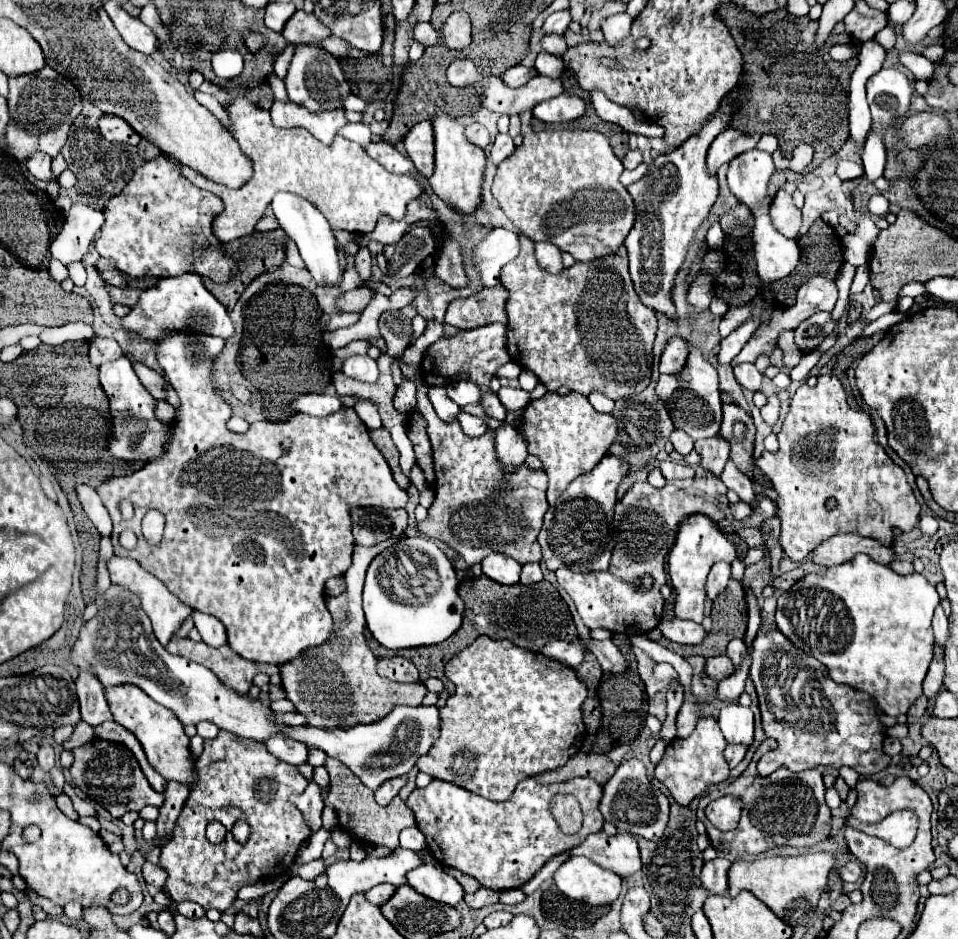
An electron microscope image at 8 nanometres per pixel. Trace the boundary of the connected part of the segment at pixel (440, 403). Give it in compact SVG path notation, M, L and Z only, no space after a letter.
M431 387L429 395L431 395L431 403L433 403L437 415L443 421L453 421L459 415L459 405L447 397L445 387Z

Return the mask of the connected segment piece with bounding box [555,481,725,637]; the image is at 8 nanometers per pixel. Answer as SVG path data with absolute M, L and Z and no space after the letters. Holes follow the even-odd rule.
M637 481L633 487L619 499L615 505L613 515L613 557L607 573L575 573L569 569L557 569L557 583L571 595L575 601L577 613L581 615L583 623L589 629L601 627L609 629L611 633L621 635L643 635L649 629L657 627L661 621L663 611L663 599L659 589L667 583L665 575L665 557L669 555L675 539L677 539L677 527L681 519L689 515L707 515L715 523L725 517L725 513L705 501L703 497L689 495L683 489L677 489L673 483L667 483L661 489L651 487L647 481ZM643 575L653 577L651 589L637 589L637 585L629 585L631 581L641 579Z

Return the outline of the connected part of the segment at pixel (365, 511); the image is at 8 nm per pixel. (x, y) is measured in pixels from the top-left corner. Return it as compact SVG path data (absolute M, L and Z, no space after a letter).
M355 507L351 511L353 537L357 545L375 545L397 537L407 527L405 509L377 509L377 507Z

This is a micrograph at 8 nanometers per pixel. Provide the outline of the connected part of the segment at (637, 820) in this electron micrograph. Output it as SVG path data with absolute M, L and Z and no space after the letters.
M629 759L623 761L615 775L607 781L603 787L603 797L599 805L605 821L613 823L621 833L631 833L631 835L641 835L647 841L659 841L665 833L667 821L669 821L669 801L657 789L645 773L645 765L639 759Z

